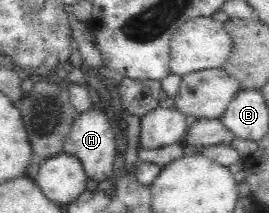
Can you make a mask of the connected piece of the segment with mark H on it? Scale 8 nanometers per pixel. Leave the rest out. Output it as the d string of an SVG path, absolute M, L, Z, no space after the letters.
M91 106L76 115L76 119L67 132L63 152L74 155L81 160L88 179L104 181L113 173L113 161L117 155L115 131L105 109Z

